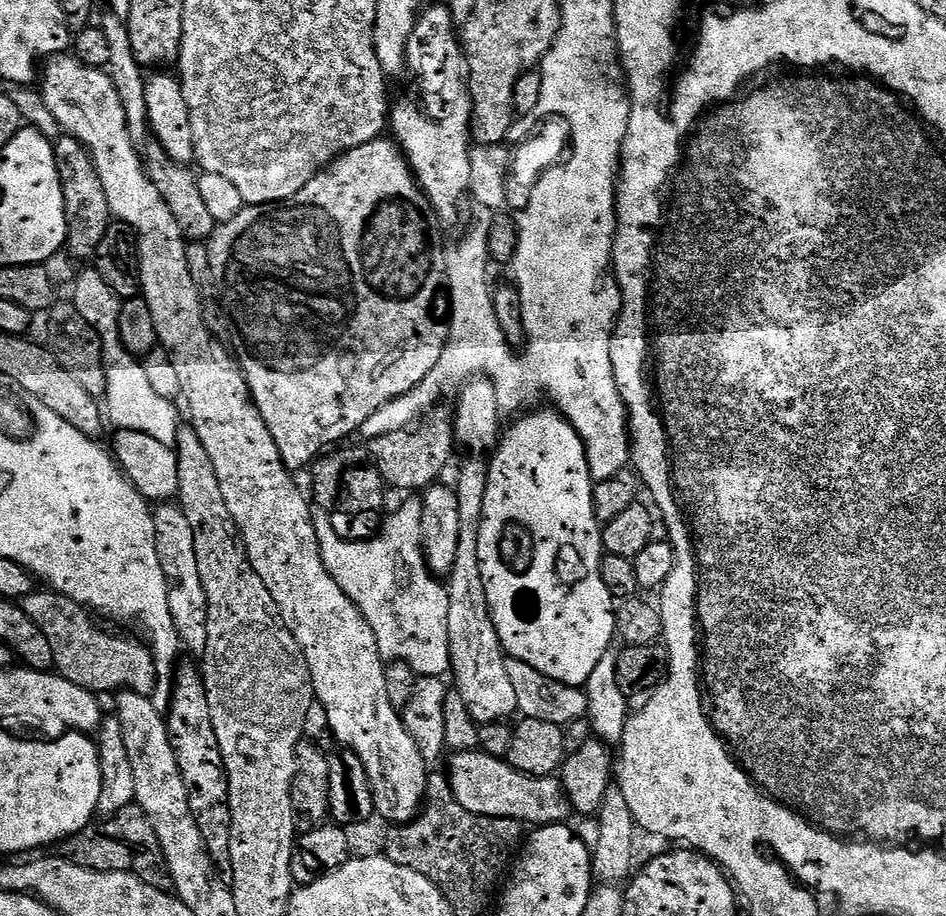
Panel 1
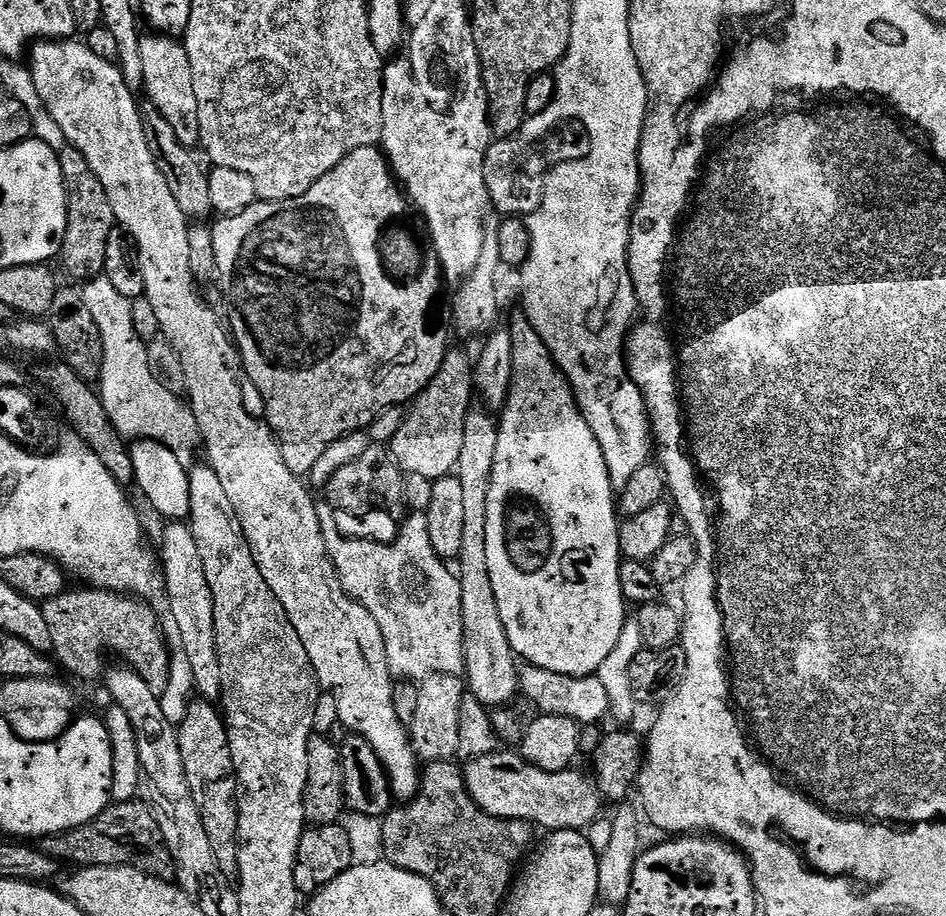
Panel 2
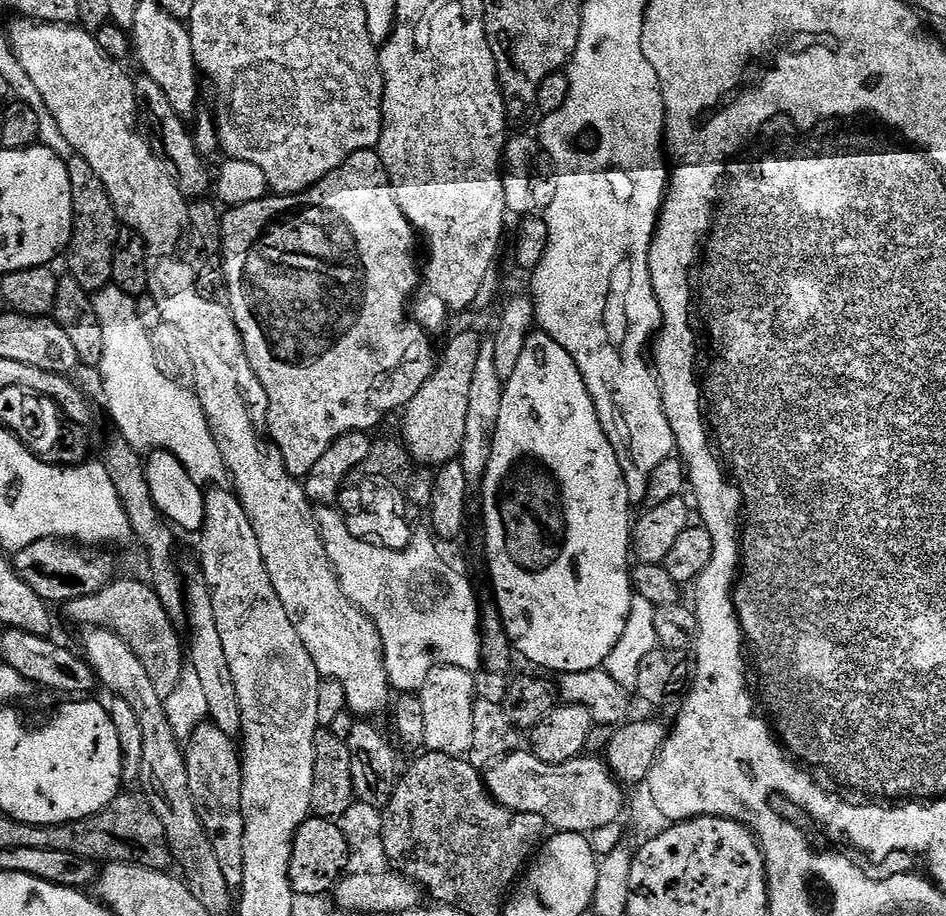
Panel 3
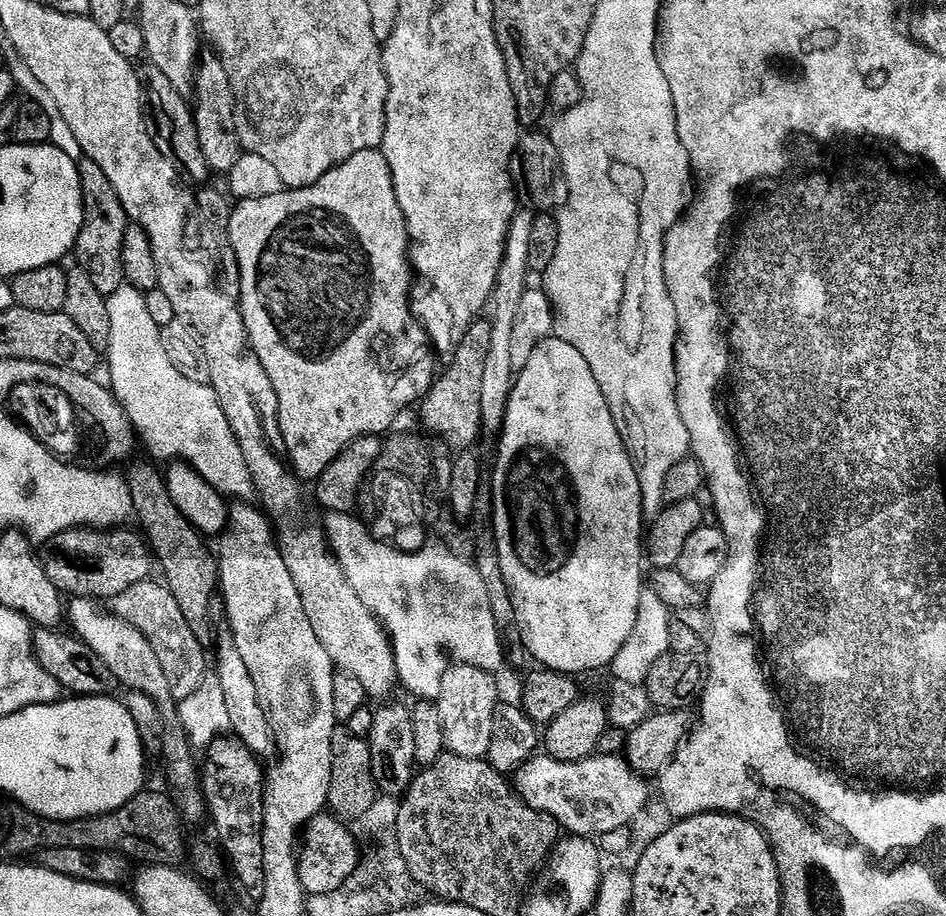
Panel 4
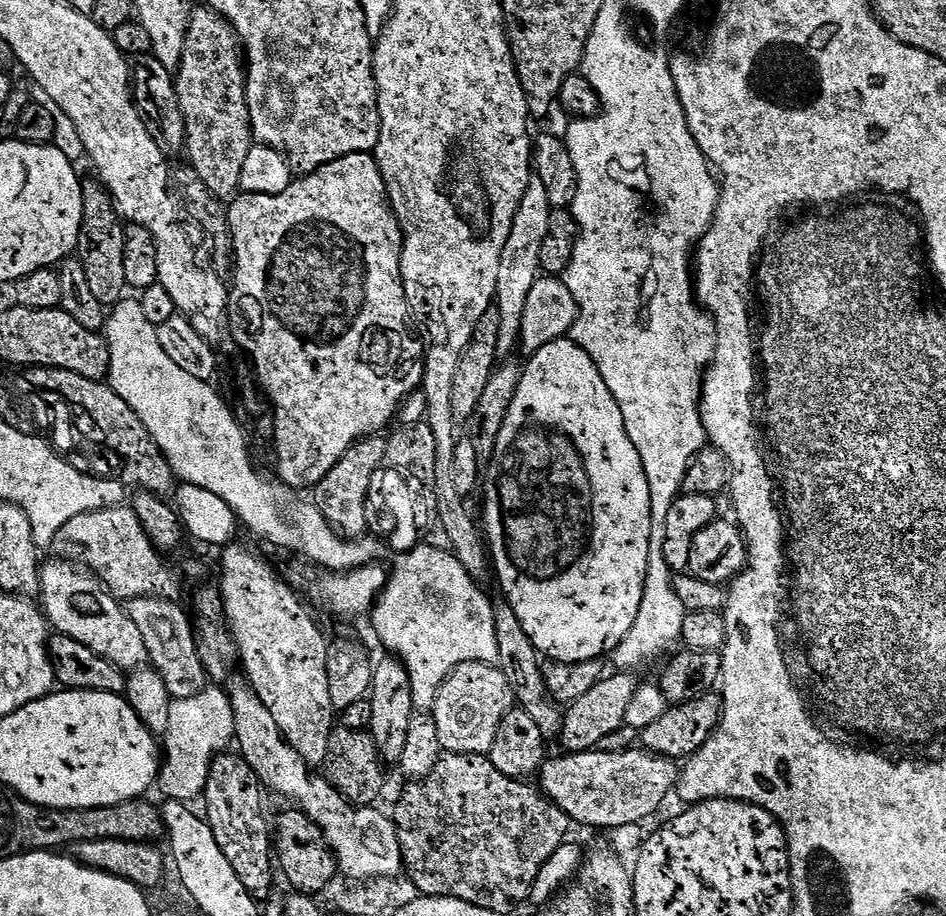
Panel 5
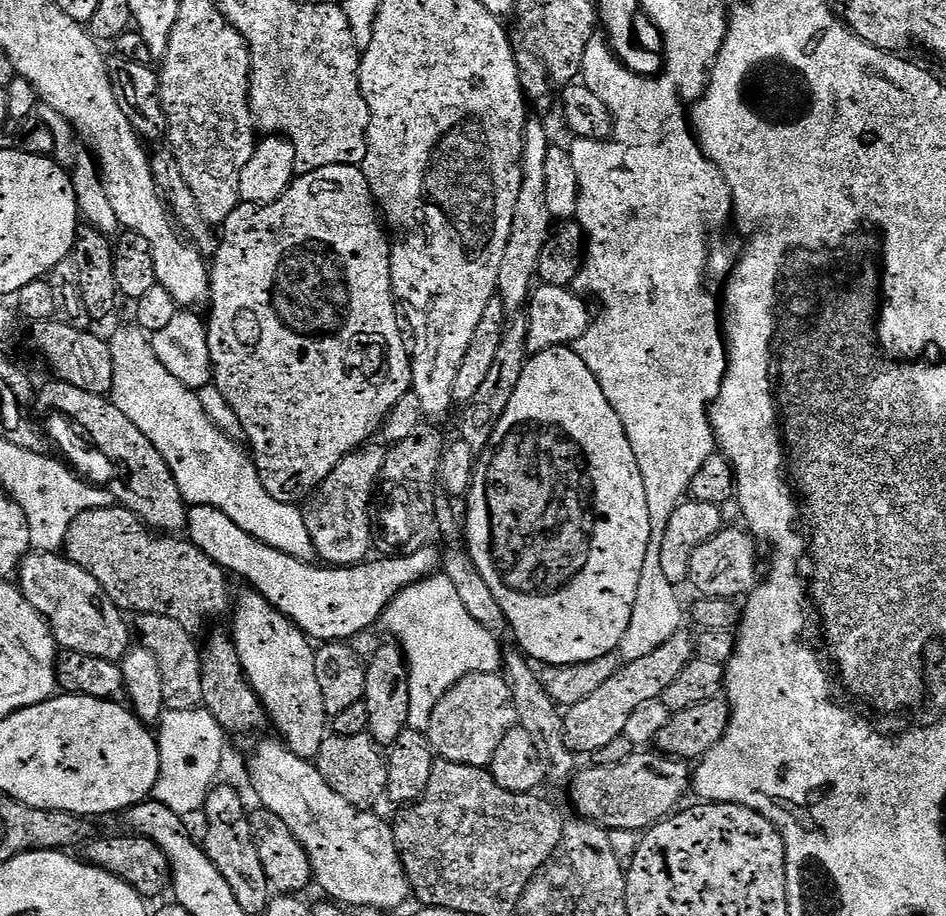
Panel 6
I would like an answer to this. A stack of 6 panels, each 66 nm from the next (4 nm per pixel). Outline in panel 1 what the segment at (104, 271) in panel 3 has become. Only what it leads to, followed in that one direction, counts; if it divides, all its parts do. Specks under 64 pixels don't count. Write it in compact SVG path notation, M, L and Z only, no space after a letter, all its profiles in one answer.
M64 134L55 141L54 147L66 206L66 222L68 223L66 248L77 261L91 261L102 246L108 227L114 222L111 208L107 204L106 190L103 189L102 179L95 168L91 154L82 141Z

